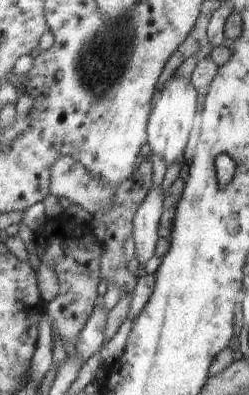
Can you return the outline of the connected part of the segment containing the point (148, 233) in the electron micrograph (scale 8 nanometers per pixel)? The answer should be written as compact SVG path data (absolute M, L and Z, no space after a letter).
M151 187L143 203L139 205L133 219L132 233L135 242L135 254L141 268L154 256L159 239L158 225L163 209L163 194L160 187Z

